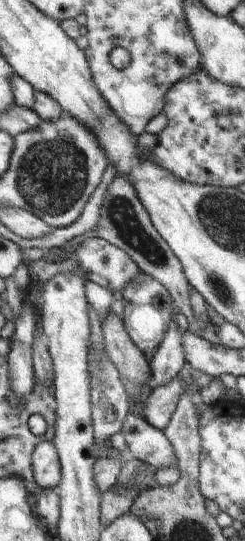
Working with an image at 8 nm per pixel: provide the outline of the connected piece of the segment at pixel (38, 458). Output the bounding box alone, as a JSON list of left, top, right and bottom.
[31,440,59,488]

